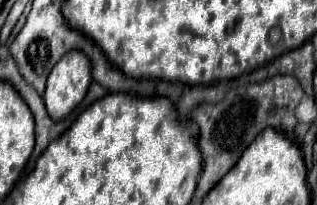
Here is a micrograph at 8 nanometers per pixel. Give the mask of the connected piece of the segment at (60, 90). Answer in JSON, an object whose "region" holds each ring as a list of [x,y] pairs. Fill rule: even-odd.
{"region":[[[67,52],[51,70],[43,100],[53,120],[63,120],[87,94],[91,82],[91,62],[85,52]]]}

